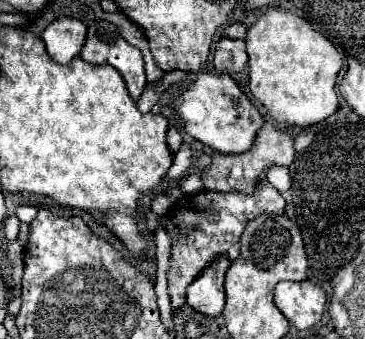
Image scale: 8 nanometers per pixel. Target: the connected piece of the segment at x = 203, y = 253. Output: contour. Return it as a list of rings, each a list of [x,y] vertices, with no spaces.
[[[262,180],[254,194],[238,194],[238,192],[200,192],[194,196],[186,196],[176,202],[166,220],[166,228],[172,232],[172,264],[168,270],[168,288],[172,308],[180,308],[186,298],[186,286],[206,268],[216,256],[226,254],[230,260],[236,260],[240,254],[240,234],[248,220],[256,218],[264,212],[284,212],[284,198],[280,192],[268,182]]]

